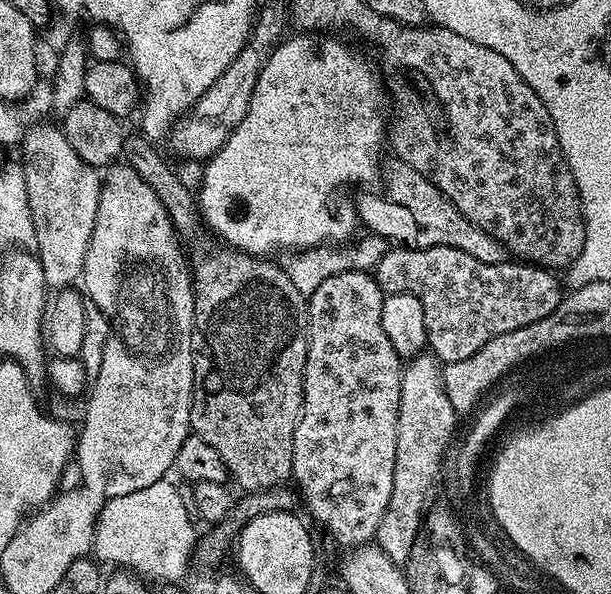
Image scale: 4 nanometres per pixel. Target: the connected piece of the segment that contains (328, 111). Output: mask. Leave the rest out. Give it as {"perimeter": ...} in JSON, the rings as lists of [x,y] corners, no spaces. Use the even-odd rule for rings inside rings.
{"perimeter":[[[297,33],[294,39],[289,37],[278,43],[270,53],[268,61],[263,65],[263,69],[255,81],[255,93],[251,97],[247,117],[243,117],[243,121],[239,121],[239,125],[227,137],[224,145],[216,153],[210,155],[204,164],[199,184],[201,192],[198,190],[195,195],[204,226],[214,236],[222,235],[225,238],[222,240],[228,246],[236,247],[237,250],[245,251],[249,255],[262,257],[272,256],[274,254],[272,251],[276,247],[282,247],[285,253],[289,253],[294,249],[320,247],[332,244],[334,241],[352,240],[358,234],[356,231],[357,227],[359,228],[359,216],[356,206],[350,200],[349,203],[345,200],[345,187],[351,186],[352,183],[369,183],[376,175],[378,178],[379,168],[382,166],[381,146],[386,146],[387,143],[387,87],[383,82],[382,72],[376,66],[374,67],[359,52],[352,51],[341,40],[341,37],[333,33],[322,35]]]}

